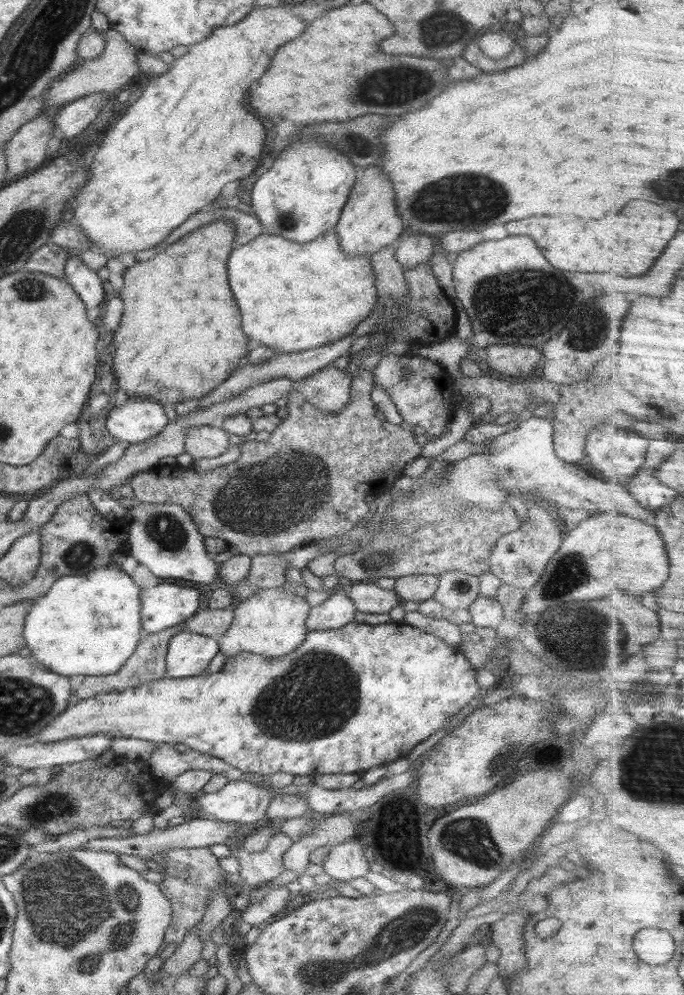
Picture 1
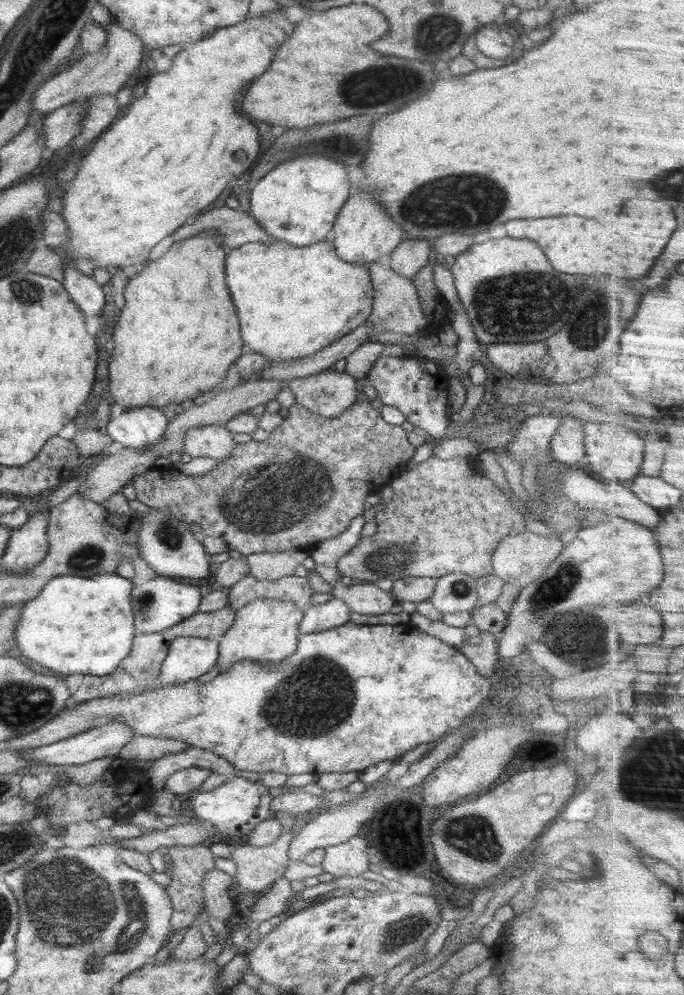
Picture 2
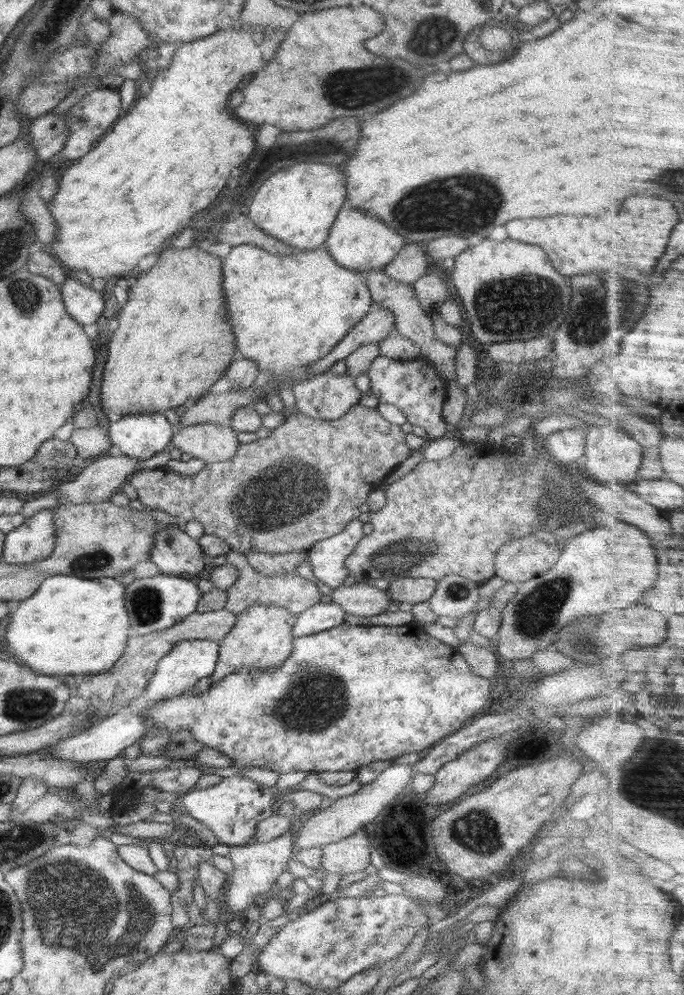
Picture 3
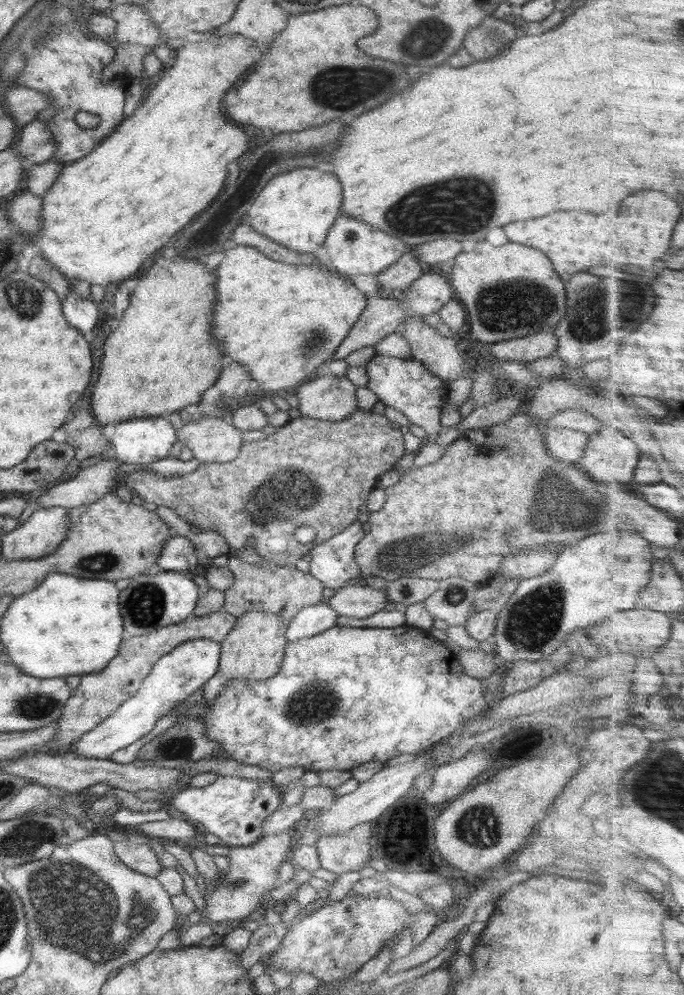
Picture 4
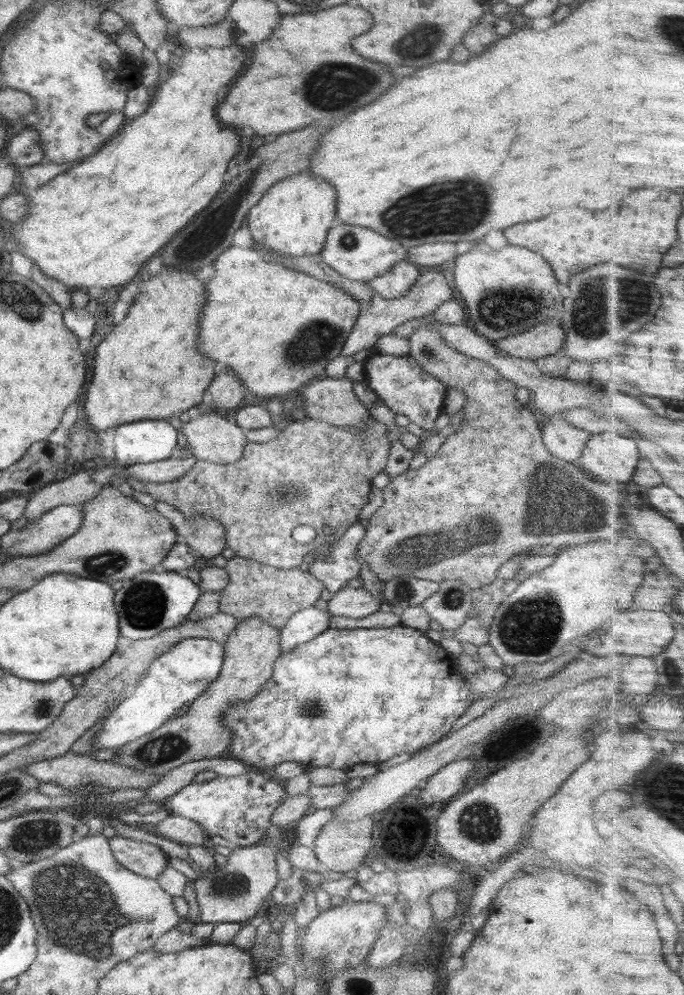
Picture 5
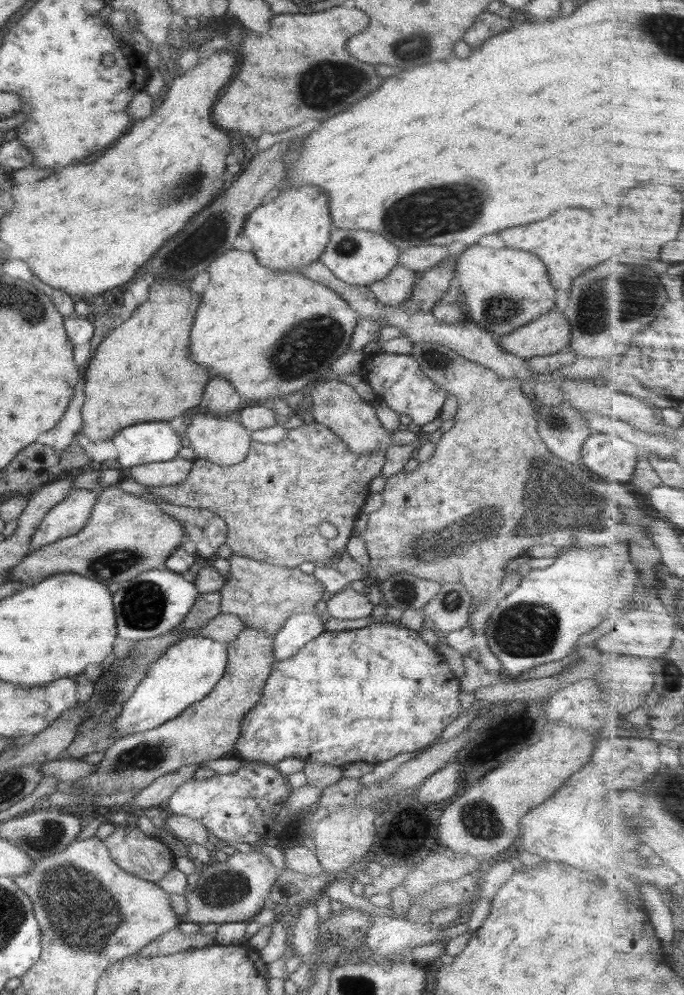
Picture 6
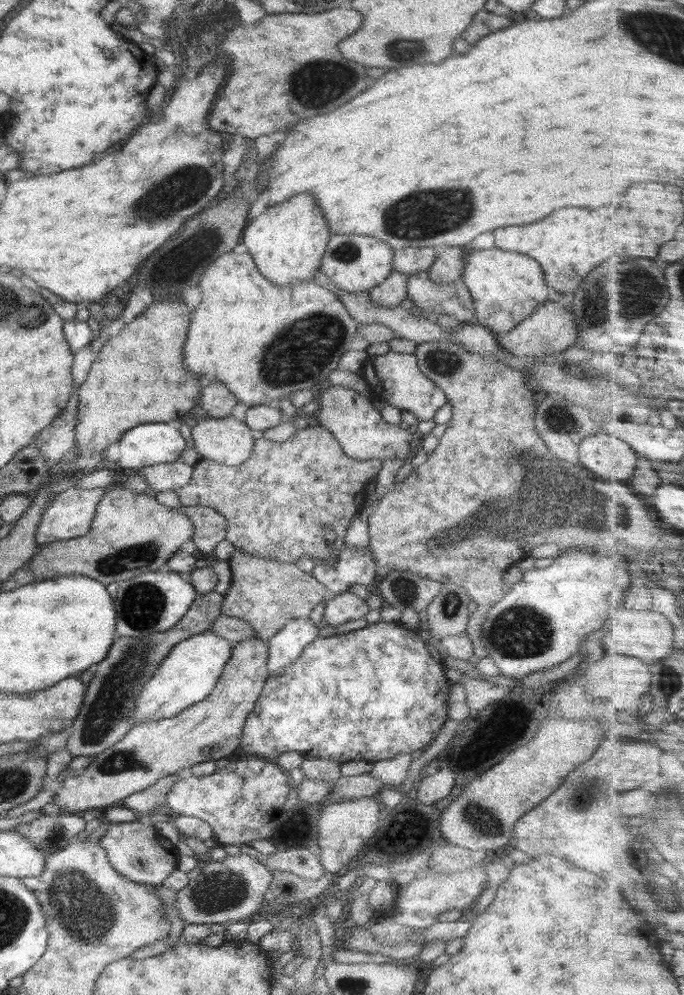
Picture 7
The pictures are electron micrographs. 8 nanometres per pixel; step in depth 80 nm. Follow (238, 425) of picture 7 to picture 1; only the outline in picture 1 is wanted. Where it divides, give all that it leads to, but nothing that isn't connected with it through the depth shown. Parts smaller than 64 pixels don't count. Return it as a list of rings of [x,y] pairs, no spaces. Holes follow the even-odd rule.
[[[217,424],[190,426],[186,432],[185,452],[192,459],[215,458],[224,455],[231,447],[230,434]]]

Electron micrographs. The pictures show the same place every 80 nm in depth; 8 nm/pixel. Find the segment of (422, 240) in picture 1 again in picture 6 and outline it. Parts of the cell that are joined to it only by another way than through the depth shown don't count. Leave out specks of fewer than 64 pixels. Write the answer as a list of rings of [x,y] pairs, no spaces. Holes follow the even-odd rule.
[[[397,263],[385,279],[373,282],[368,287],[379,303],[392,307],[404,302],[411,295],[416,280],[413,270]]]

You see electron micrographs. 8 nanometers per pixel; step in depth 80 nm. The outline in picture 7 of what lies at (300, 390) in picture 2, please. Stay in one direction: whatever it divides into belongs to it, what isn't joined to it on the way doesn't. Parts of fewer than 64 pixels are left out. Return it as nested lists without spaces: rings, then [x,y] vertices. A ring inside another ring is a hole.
[[[324,384],[317,395],[320,409],[316,416],[319,424],[334,435],[344,454],[354,460],[360,462],[366,460],[384,462],[388,458],[407,460],[410,449],[418,443],[417,435],[412,435],[409,430],[402,430],[396,424],[388,424],[373,405],[372,398],[346,387],[328,384]]]

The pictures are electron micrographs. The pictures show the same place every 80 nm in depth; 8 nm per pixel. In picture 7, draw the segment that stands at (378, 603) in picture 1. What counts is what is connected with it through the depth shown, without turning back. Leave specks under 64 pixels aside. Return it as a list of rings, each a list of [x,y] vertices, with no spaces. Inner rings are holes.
[[[348,590],[326,600],[323,619],[328,622],[328,626],[335,627],[351,620],[365,618],[369,611],[370,607],[366,601]]]

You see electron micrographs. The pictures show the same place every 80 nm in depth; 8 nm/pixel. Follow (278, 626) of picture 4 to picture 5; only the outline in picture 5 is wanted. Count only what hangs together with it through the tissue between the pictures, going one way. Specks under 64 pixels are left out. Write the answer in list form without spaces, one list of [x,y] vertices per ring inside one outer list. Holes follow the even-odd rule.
[[[251,616],[239,620],[223,643],[224,658],[220,674],[191,702],[188,711],[179,718],[168,720],[154,732],[116,748],[121,753],[111,761],[164,776],[185,762],[226,756],[231,741],[231,728],[224,725],[225,710],[238,701],[254,698],[276,671],[276,660],[282,654],[280,635],[281,629],[273,627],[260,617]]]

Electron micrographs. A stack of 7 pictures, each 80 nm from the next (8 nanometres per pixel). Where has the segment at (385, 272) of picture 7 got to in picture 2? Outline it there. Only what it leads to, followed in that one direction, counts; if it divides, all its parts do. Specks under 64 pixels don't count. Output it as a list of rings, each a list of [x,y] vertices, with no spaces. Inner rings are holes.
[[[358,187],[351,188],[349,197],[339,210],[330,239],[335,253],[346,262],[370,264],[389,259],[391,252],[402,242],[406,234],[392,222],[383,206],[370,194],[363,193]]]

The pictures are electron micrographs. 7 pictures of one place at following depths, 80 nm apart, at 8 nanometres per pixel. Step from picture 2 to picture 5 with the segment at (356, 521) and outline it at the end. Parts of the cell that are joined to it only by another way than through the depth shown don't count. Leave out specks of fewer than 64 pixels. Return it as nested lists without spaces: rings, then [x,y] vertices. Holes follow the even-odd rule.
[[[360,521],[348,527],[342,538],[331,544],[326,558],[316,558],[308,566],[308,572],[330,592],[347,587],[346,582],[359,579],[361,564],[356,558],[357,546],[366,534]]]

